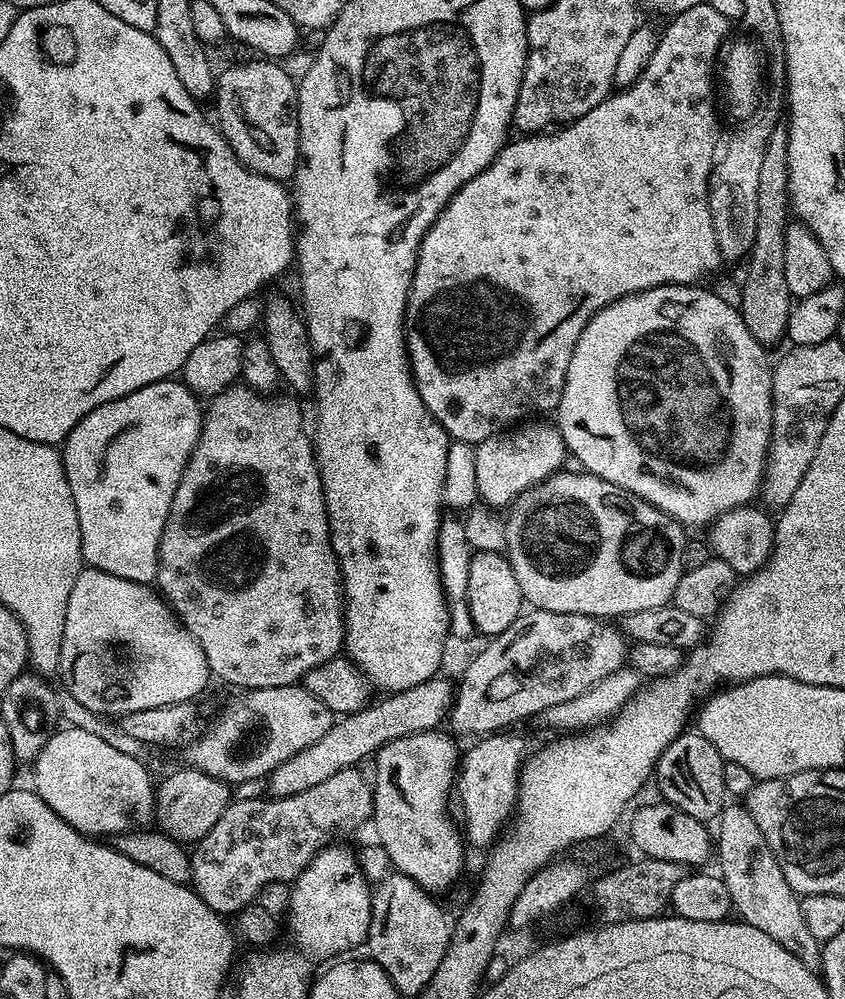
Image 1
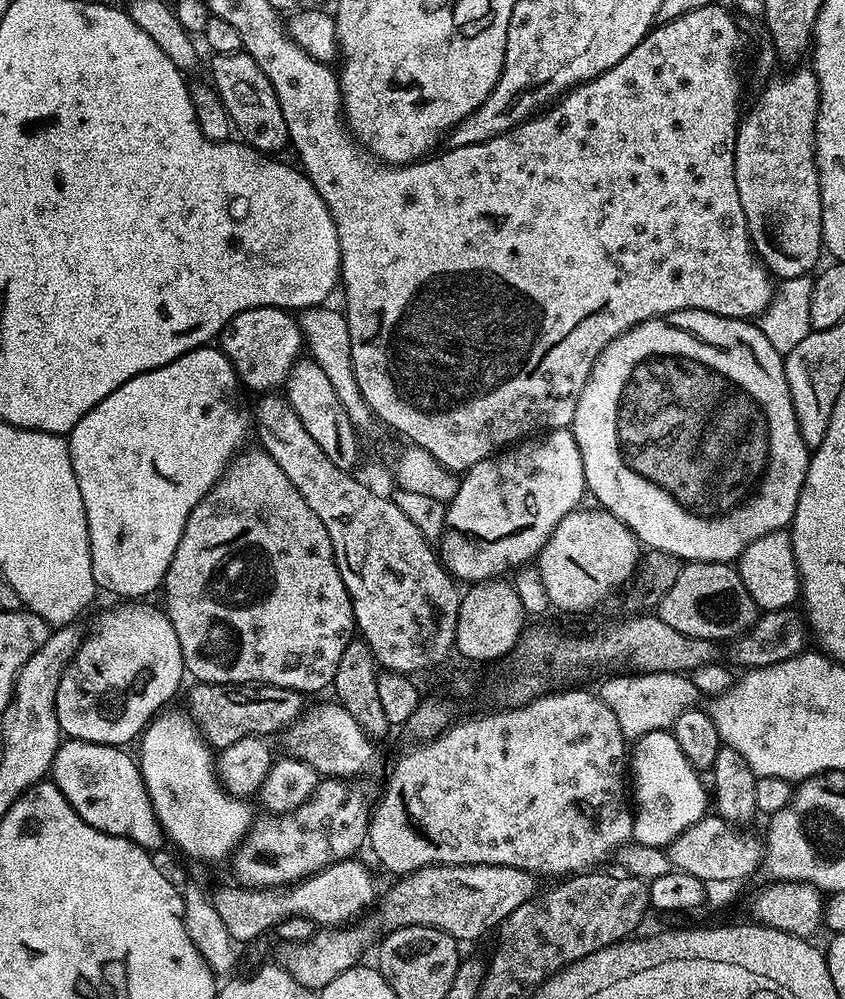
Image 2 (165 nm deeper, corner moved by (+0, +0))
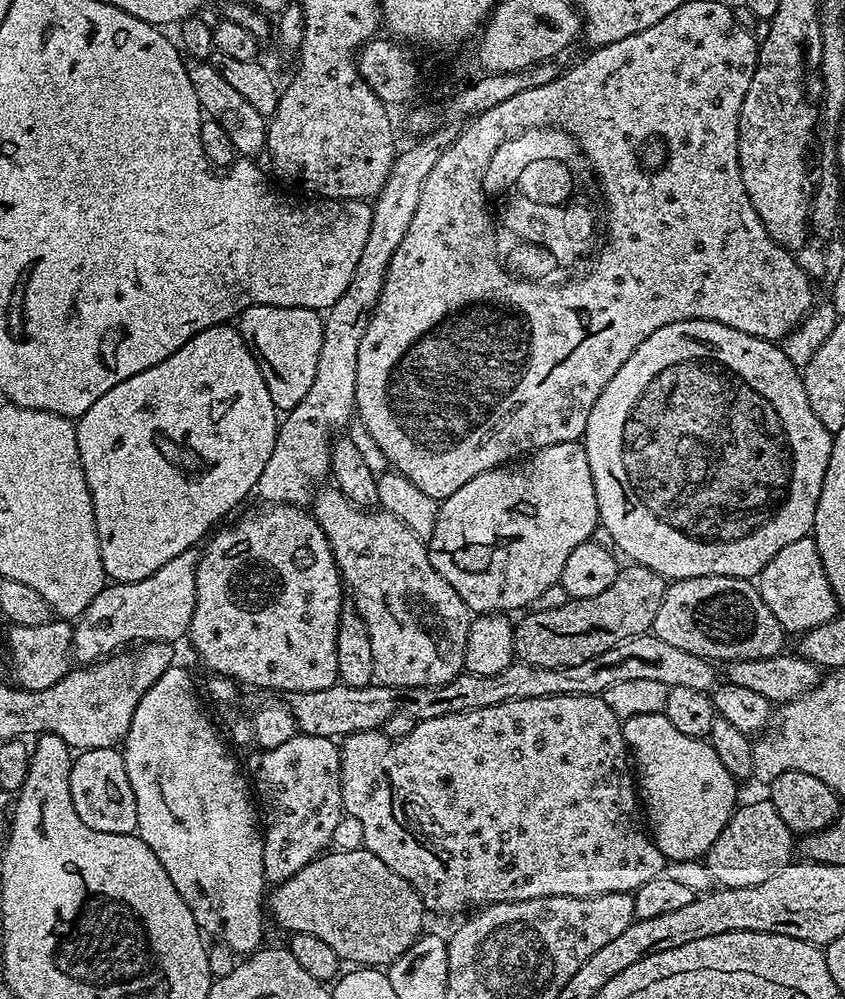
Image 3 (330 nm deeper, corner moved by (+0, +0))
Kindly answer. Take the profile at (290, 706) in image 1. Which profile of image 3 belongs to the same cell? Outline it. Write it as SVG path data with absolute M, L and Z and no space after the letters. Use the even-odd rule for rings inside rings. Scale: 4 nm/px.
M603 695L598 696L550 696L536 698L522 698L521 700L506 700L500 705L486 706L485 709L472 709L469 712L450 713L438 718L429 720L421 719L406 734L406 738L392 740L384 735L383 731L359 732L343 737L340 744L340 785L342 786L342 802L344 803L343 811L348 812L354 819L360 823L360 836L363 847L374 853L394 874L398 874L410 886L416 889L420 899L423 900L425 909L432 912L460 912L467 904L476 904L472 906L487 906L489 904L505 904L506 902L522 902L523 900L533 900L543 896L601 896L607 892L631 892L635 893L637 888L641 888L650 878L661 875L666 863L664 855L658 850L658 846L652 841L651 835L646 831L642 823L641 813L638 811L638 788L634 783L634 772L630 767L630 753L628 745L624 738L624 729L622 727L621 717L610 710L608 703L604 701Z

